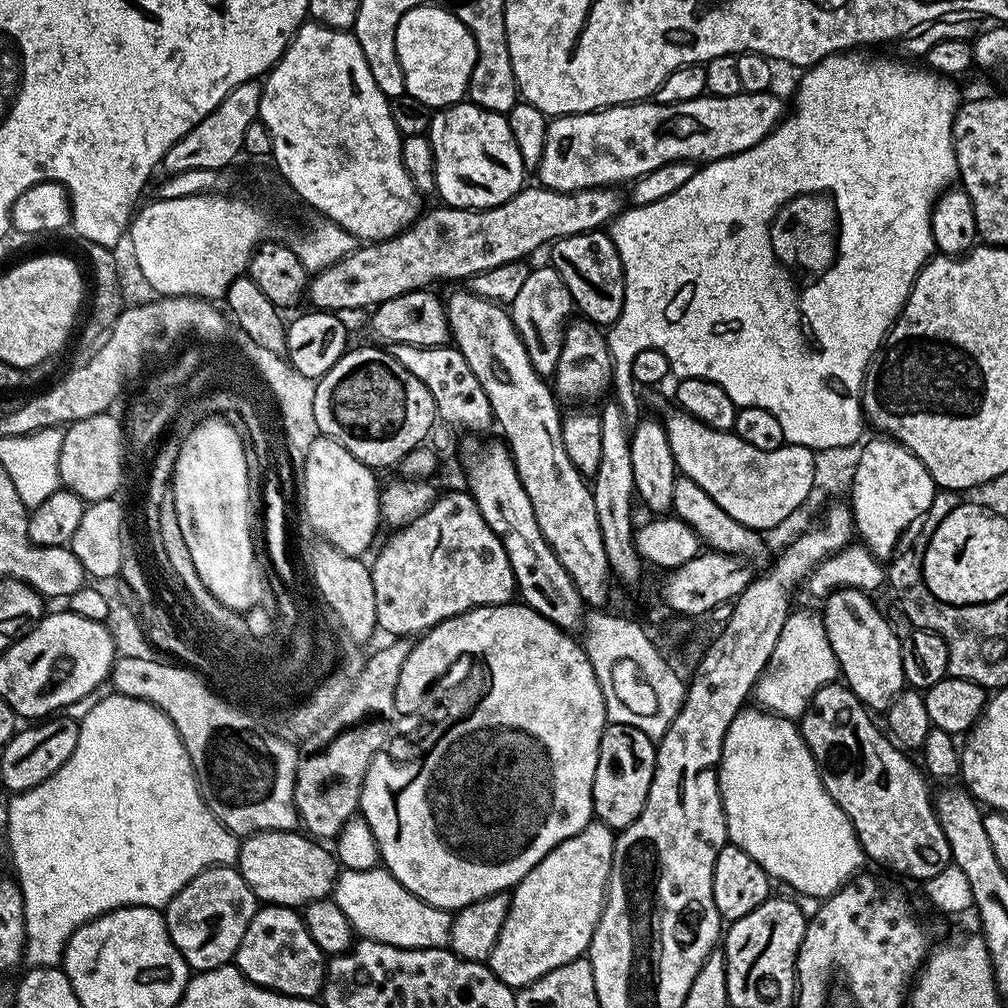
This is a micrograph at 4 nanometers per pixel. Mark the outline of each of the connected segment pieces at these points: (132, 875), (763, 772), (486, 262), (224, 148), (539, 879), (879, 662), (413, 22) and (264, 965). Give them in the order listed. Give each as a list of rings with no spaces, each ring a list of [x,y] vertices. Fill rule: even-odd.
[[[111,694],[104,696],[88,713],[84,720],[79,721],[80,733],[78,746],[74,746],[74,754],[62,762],[62,766],[46,782],[38,782],[25,792],[15,793],[8,804],[8,852],[12,855],[14,879],[22,890],[24,909],[26,910],[26,942],[24,943],[24,959],[34,968],[55,968],[63,961],[64,947],[83,924],[88,924],[98,916],[113,912],[116,908],[159,908],[163,909],[197,876],[213,866],[232,866],[237,863],[240,855],[240,844],[237,837],[225,828],[224,824],[208,808],[208,803],[202,798],[200,784],[196,780],[196,771],[192,769],[190,758],[184,749],[178,730],[172,725],[172,720],[161,708],[155,708],[150,702]]]
[[[745,706],[736,715],[734,722],[730,722],[730,726],[726,730],[718,775],[720,778],[720,801],[724,807],[724,821],[728,827],[729,841],[739,846],[742,850],[746,850],[746,854],[750,854],[750,858],[754,858],[754,862],[758,862],[758,866],[762,866],[762,870],[768,873],[773,881],[781,880],[782,883],[789,884],[794,891],[801,892],[804,896],[827,898],[833,896],[842,884],[848,883],[863,869],[860,867],[866,864],[866,857],[864,848],[860,844],[860,839],[856,837],[854,826],[850,822],[848,815],[840,809],[838,802],[834,802],[834,798],[830,798],[830,794],[820,777],[816,760],[810,754],[810,750],[804,741],[804,736],[793,721],[788,720],[785,716],[776,716],[773,712],[766,712],[759,706]]]
[[[525,186],[509,200],[493,208],[473,210],[471,208],[449,208],[439,206],[416,217],[409,228],[389,240],[377,240],[357,247],[346,258],[334,266],[315,273],[306,289],[306,296],[312,299],[311,307],[316,310],[327,310],[337,314],[343,308],[371,309],[390,298],[398,298],[407,292],[419,292],[432,286],[435,280],[464,280],[482,270],[494,270],[506,262],[524,260],[531,252],[540,247],[551,245],[564,236],[573,236],[583,232],[595,232],[611,225],[612,221],[624,211],[626,196],[616,186],[607,188],[587,188],[577,192],[556,192],[543,186]]]
[[[247,80],[234,86],[234,90],[230,90],[230,94],[226,94],[226,98],[222,98],[222,102],[218,102],[218,106],[210,110],[210,114],[206,114],[202,122],[198,122],[198,126],[194,126],[194,130],[190,130],[178,142],[174,142],[174,146],[170,146],[162,161],[163,171],[173,174],[203,168],[227,169],[228,163],[236,155],[241,155],[244,147],[242,134],[246,134],[246,126],[250,126],[250,122],[257,120],[260,115],[260,90],[261,85],[256,80]]]
[[[590,822],[581,832],[566,838],[538,866],[511,889],[506,922],[498,934],[498,942],[490,957],[490,967],[507,988],[526,988],[550,970],[571,960],[581,959],[587,953],[594,930],[604,909],[604,897],[608,895],[608,879],[612,869],[612,855],[617,833],[606,824]]]
[[[841,588],[839,591],[830,593],[827,599],[823,601],[822,606],[824,606],[824,608],[822,607],[822,615],[824,617],[824,629],[828,635],[828,641],[834,650],[837,662],[840,663],[843,683],[864,703],[865,708],[876,714],[879,714],[879,712],[880,714],[884,714],[887,713],[889,706],[896,701],[896,697],[899,696],[901,692],[905,691],[906,681],[904,678],[904,671],[902,670],[902,650],[900,649],[901,637],[899,635],[896,636],[895,630],[892,629],[891,622],[876,609],[876,604],[871,599],[873,599],[873,597],[864,591],[852,588]]]
[[[424,2],[419,8],[411,8],[396,27],[397,58],[401,64],[402,77],[405,79],[405,93],[426,102],[433,110],[449,108],[452,104],[461,103],[468,96],[468,83],[472,80],[476,65],[476,40],[472,31],[459,18],[446,8],[437,8],[435,3]]]
[[[277,904],[257,907],[254,918],[250,918],[250,926],[246,926],[246,934],[242,934],[234,963],[250,982],[259,988],[280,992],[283,996],[310,1000],[319,997],[324,991],[324,951],[318,942],[314,942],[314,938],[310,938],[303,915],[295,908],[283,908]]]

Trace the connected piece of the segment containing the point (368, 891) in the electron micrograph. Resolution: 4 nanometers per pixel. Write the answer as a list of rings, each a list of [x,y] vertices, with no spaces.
[[[383,866],[370,870],[343,869],[336,877],[336,905],[350,918],[357,937],[399,948],[443,948],[450,938],[453,913],[418,898]]]

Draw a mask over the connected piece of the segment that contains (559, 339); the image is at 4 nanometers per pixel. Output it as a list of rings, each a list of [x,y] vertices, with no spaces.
[[[533,267],[529,271],[526,283],[518,289],[518,295],[514,297],[514,302],[510,306],[510,315],[526,346],[526,354],[530,354],[530,362],[534,370],[542,377],[548,378],[555,373],[558,354],[562,354],[564,330],[573,312],[574,305],[570,290],[566,290],[566,282],[562,282],[555,268]]]

